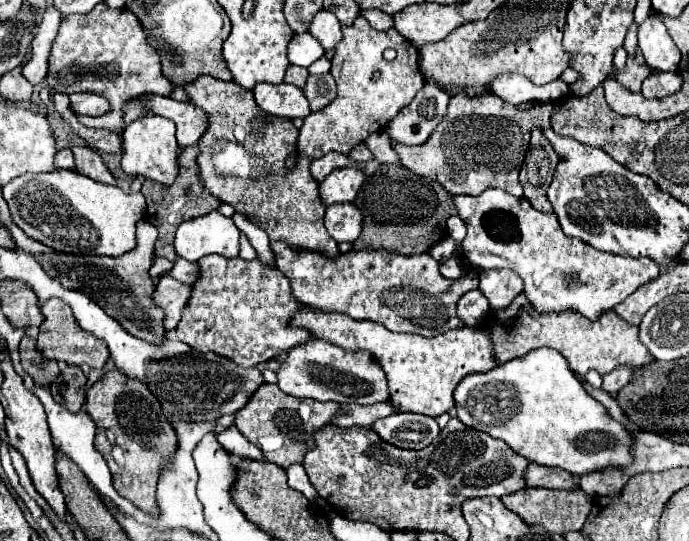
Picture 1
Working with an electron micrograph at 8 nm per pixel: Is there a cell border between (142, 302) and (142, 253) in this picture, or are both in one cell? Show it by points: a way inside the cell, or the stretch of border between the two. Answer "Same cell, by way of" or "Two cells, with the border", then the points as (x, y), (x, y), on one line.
Same cell, by way of (136, 278)

